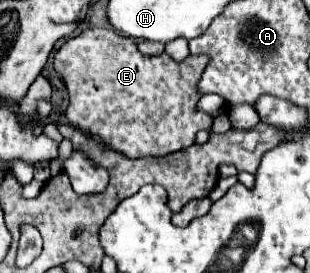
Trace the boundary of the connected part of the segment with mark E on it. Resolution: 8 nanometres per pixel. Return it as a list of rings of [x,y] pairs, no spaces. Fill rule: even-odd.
[[[89,28],[83,34],[69,38],[53,58],[53,66],[63,76],[69,90],[69,106],[65,112],[67,122],[81,132],[99,136],[107,148],[115,148],[131,158],[165,156],[189,148],[199,130],[211,130],[213,116],[195,110],[195,104],[201,98],[197,82],[205,64],[207,56],[187,56],[183,62],[175,62],[165,52],[159,56],[143,56],[131,38],[119,36],[109,28]]]

